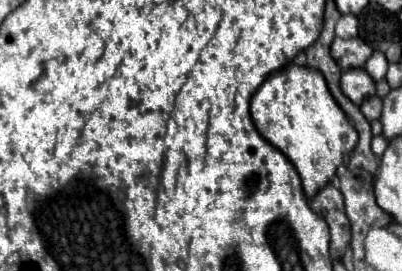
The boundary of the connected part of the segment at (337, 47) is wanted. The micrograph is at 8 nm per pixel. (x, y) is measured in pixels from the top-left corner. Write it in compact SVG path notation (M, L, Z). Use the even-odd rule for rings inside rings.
M335 38L331 44L331 56L343 70L363 68L373 50L361 38Z

